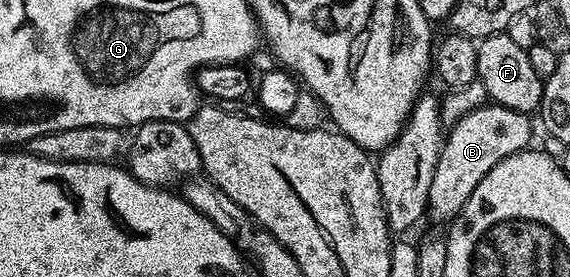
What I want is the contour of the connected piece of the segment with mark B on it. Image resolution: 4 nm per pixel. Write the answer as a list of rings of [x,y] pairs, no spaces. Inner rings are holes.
[[[485,102],[451,125],[434,170],[434,182],[430,182],[427,215],[445,222],[455,220],[462,206],[466,206],[470,194],[474,194],[478,182],[482,182],[498,162],[510,154],[525,151],[531,145],[528,143],[532,140],[532,124],[528,120],[531,120],[529,113]]]

